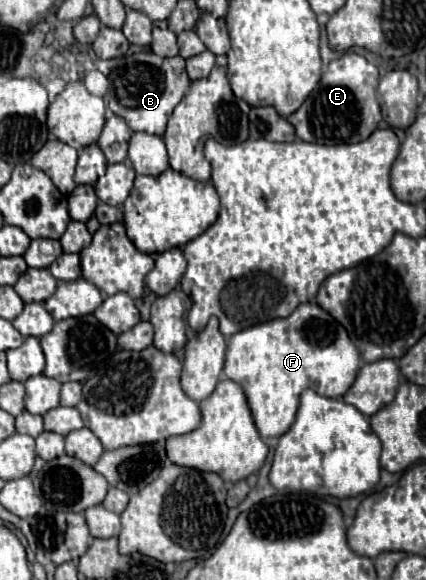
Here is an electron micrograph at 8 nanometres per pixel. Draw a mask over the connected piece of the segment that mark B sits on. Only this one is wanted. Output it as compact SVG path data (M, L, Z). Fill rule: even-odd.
M145 50L123 56L119 60L119 66L109 74L109 90L103 100L117 116L127 122L131 130L143 130L147 134L163 136L173 108L183 100L189 84L191 80L185 72L185 60L181 56L159 58L151 50Z

